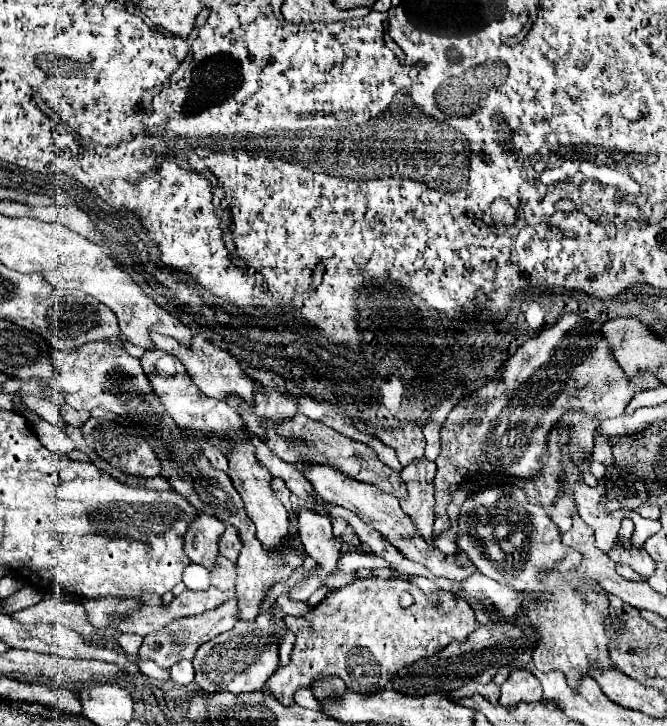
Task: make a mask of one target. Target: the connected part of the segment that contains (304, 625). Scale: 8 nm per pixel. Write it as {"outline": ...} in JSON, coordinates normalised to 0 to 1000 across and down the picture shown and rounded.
{"outline":[[[432,847],[427,850],[427,858],[433,868],[444,873],[450,866],[468,868],[466,860],[454,850]]]}

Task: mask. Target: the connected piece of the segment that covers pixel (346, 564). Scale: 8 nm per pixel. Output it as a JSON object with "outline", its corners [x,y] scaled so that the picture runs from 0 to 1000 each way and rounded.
{"outline":[[[516,762],[513,770],[510,770],[510,778],[504,784],[513,787],[513,789],[537,789],[540,784],[552,784],[552,787],[561,787],[561,784],[591,784],[585,775],[579,775],[573,767],[567,764],[555,764],[555,762]]]}

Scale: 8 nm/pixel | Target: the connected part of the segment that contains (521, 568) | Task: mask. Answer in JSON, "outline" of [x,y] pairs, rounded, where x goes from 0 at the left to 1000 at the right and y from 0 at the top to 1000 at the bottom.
{"outline":[[[729,671],[711,679],[696,693],[687,723],[690,759],[705,767],[720,789],[756,806],[816,811],[819,803],[813,792],[819,792],[819,784],[852,789],[873,770],[870,762],[843,751],[840,734],[819,704],[807,696],[795,696],[789,679],[777,671]]]}

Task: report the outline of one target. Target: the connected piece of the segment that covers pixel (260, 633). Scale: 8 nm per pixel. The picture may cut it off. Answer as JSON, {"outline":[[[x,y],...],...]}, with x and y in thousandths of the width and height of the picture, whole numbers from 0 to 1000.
{"outline":[[[408,842],[390,844],[381,853],[381,858],[357,855],[348,869],[333,872],[318,883],[306,886],[291,905],[294,944],[309,955],[390,952],[420,913],[417,894],[420,894],[420,880],[426,877],[426,866],[411,864],[408,853],[411,853]]]}

